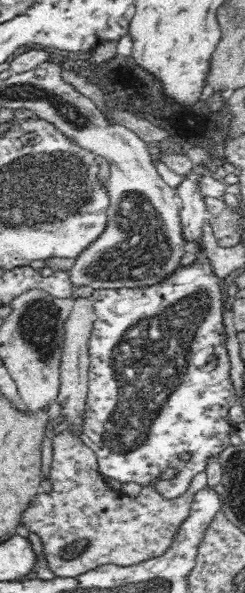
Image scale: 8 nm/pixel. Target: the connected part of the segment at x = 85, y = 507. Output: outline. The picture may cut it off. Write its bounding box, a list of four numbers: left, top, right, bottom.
[21,431,207,577]

